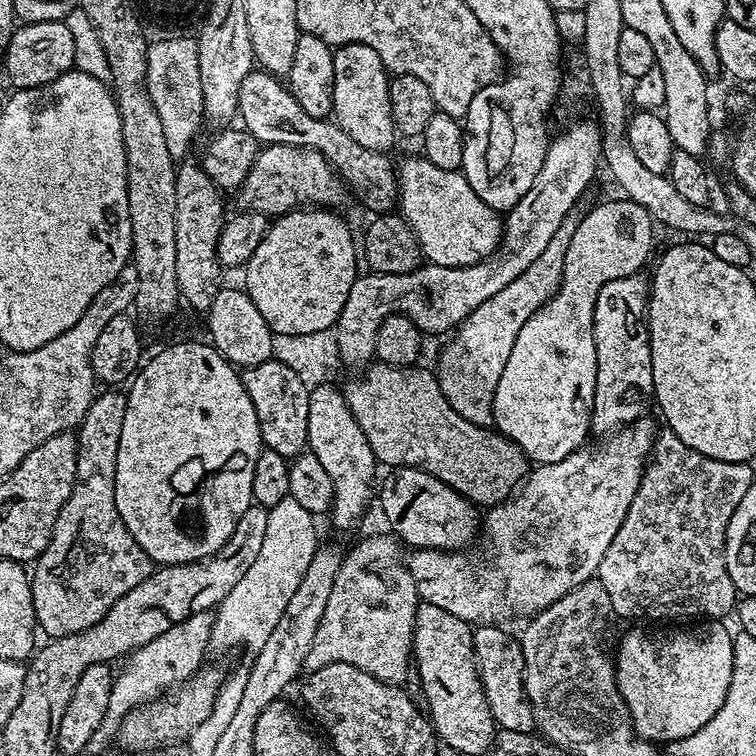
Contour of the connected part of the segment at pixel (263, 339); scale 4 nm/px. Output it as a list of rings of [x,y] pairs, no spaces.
[[[221,287],[220,292],[214,294],[214,302],[210,302],[206,319],[208,319],[209,336],[207,339],[212,347],[218,350],[218,354],[222,354],[222,358],[226,358],[237,369],[253,368],[262,362],[273,359],[274,334],[270,330],[266,318],[262,318],[258,306],[254,306],[254,302],[243,287]]]

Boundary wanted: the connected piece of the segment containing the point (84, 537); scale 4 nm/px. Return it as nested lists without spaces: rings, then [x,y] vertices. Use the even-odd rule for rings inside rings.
[[[104,390],[92,397],[90,410],[86,410],[78,425],[78,447],[76,449],[76,485],[72,487],[70,498],[62,506],[58,520],[46,550],[35,561],[30,572],[32,593],[34,594],[34,614],[36,623],[45,637],[69,636],[84,632],[94,626],[112,609],[114,602],[122,594],[130,594],[145,578],[151,576],[154,565],[148,555],[138,546],[138,542],[126,530],[122,514],[118,514],[116,501],[116,459],[118,458],[118,438],[122,438],[122,418],[126,418],[127,395],[120,390]]]

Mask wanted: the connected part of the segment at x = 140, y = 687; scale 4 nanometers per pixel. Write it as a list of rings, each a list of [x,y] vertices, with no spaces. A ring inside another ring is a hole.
[[[211,611],[194,614],[190,618],[178,622],[170,630],[163,632],[157,640],[142,649],[139,653],[140,665],[133,670],[132,677],[128,681],[117,679],[112,685],[112,703],[108,705],[106,717],[109,725],[119,725],[120,721],[124,719],[124,715],[129,710],[129,705],[124,704],[124,700],[144,702],[149,698],[159,697],[200,670],[204,662],[202,661],[204,655],[209,655],[210,652],[213,617]]]

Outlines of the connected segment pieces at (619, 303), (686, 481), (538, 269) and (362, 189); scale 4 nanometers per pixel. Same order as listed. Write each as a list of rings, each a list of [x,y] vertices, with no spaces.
[[[640,270],[626,278],[614,278],[606,282],[602,290],[598,290],[592,315],[592,333],[596,347],[596,389],[591,427],[593,433],[615,433],[641,415],[639,402],[628,400],[628,396],[635,392],[647,393],[652,387],[652,355],[648,333],[649,291],[649,277]]]
[[[664,430],[657,435],[656,443],[652,446],[652,455],[644,465],[642,482],[638,482],[638,494],[634,494],[634,502],[630,502],[630,510],[626,510],[626,518],[622,518],[622,526],[618,526],[618,534],[614,534],[614,542],[610,542],[606,554],[602,554],[598,579],[602,586],[606,586],[606,594],[610,594],[613,613],[617,617],[625,616],[628,622],[680,622],[683,616],[688,618],[724,618],[731,613],[738,603],[738,593],[734,582],[730,578],[730,570],[726,570],[726,526],[730,526],[730,518],[734,518],[734,510],[738,510],[738,502],[746,495],[746,490],[754,482],[751,463],[739,464],[738,462],[722,462],[718,458],[710,458],[706,454],[698,454],[678,434]]]
[[[573,210],[566,214],[562,226],[554,233],[554,238],[530,266],[510,286],[498,290],[492,298],[486,298],[474,309],[465,320],[451,333],[448,345],[440,352],[440,361],[434,365],[436,381],[440,384],[442,394],[462,418],[475,424],[485,426],[492,424],[492,403],[494,390],[498,390],[498,378],[502,378],[502,370],[506,370],[506,361],[510,359],[510,350],[514,350],[514,338],[518,338],[518,330],[526,326],[530,314],[542,307],[555,292],[560,289],[564,280],[564,263],[566,250],[570,246],[570,238],[574,238],[574,230],[578,230],[581,213]]]
[[[253,70],[246,74],[244,85],[240,88],[240,97],[237,100],[237,113],[239,119],[242,118],[242,127],[261,145],[270,144],[289,144],[290,146],[302,146],[318,150],[325,158],[331,162],[336,173],[343,178],[345,185],[354,195],[360,199],[360,204],[364,208],[369,208],[372,214],[388,214],[397,207],[400,199],[400,181],[398,172],[395,167],[388,165],[388,156],[383,152],[375,152],[374,150],[366,150],[366,146],[358,146],[358,142],[354,142],[354,138],[350,138],[350,134],[346,134],[346,130],[342,130],[335,119],[332,118],[313,118],[310,114],[306,114],[306,110],[302,110],[302,106],[298,106],[298,102],[293,98],[291,92],[277,77],[270,75],[269,72],[263,70]]]

